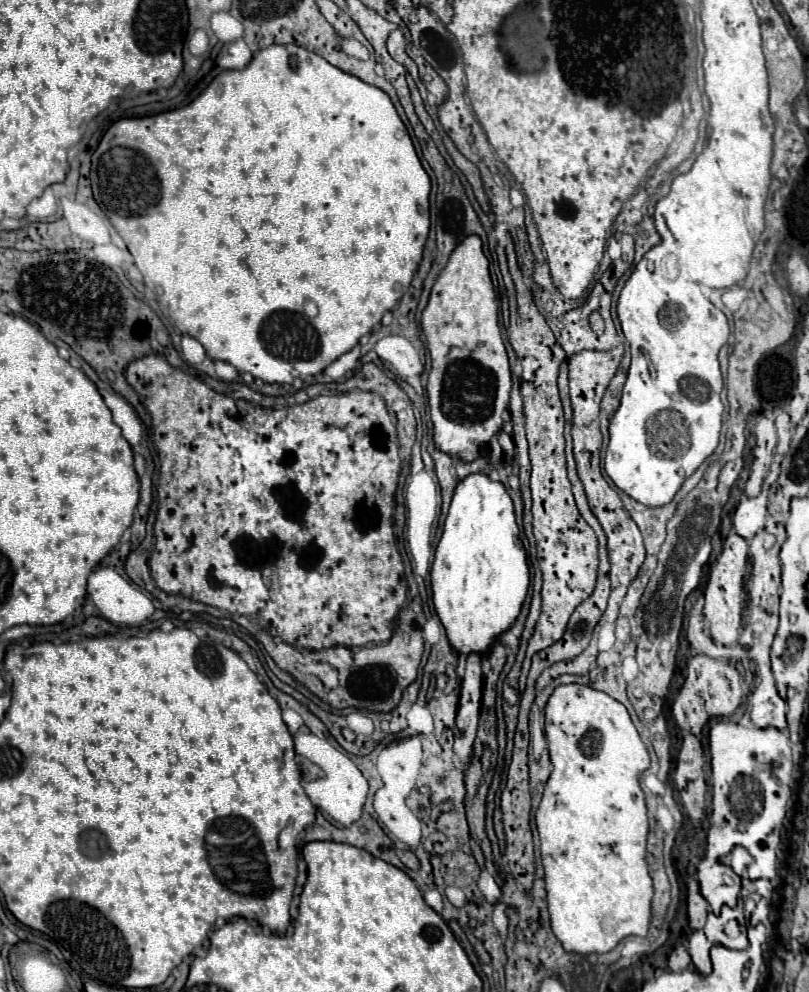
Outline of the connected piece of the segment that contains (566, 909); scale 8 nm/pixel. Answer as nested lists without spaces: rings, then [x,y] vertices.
[[[572,683],[554,689],[546,703],[544,733],[548,739],[552,773],[536,811],[536,825],[546,875],[550,925],[566,951],[582,955],[608,953],[628,935],[646,937],[652,919],[652,879],[646,865],[648,817],[644,791],[638,781],[650,767],[650,755],[626,707],[588,685]]]

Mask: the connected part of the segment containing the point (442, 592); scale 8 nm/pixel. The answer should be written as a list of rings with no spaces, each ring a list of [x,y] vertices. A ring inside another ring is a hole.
[[[472,473],[458,481],[430,566],[434,607],[458,653],[484,653],[516,621],[530,585],[514,505],[502,481]]]

